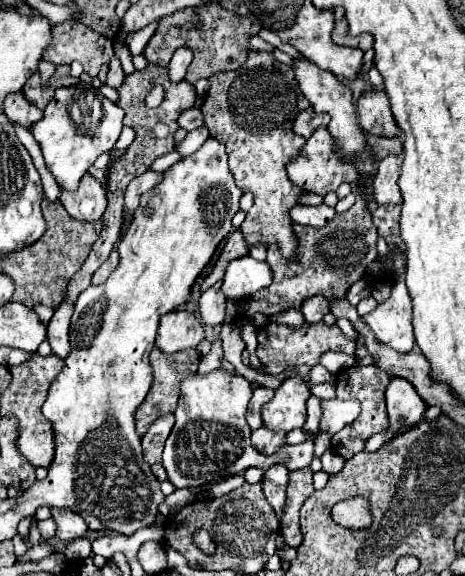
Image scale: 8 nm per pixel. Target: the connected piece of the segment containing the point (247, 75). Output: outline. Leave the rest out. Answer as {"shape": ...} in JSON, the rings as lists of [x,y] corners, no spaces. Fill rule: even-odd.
{"shape":[[[249,52],[241,70],[219,72],[209,78],[211,88],[201,106],[209,134],[227,146],[229,168],[241,192],[251,192],[255,202],[239,226],[249,248],[261,244],[277,244],[283,258],[297,256],[299,242],[293,230],[289,210],[297,206],[299,196],[307,194],[287,176],[287,162],[303,148],[305,138],[291,130],[295,116],[309,106],[301,94],[293,70],[273,60],[269,52]]]}

